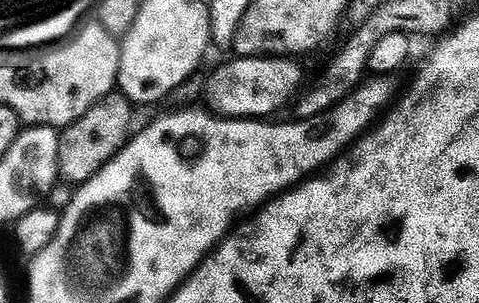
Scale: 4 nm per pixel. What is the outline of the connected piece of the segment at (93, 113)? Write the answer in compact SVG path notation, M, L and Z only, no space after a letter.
M112 94L99 101L77 122L59 132L59 174L71 186L78 186L100 175L111 159L127 147L131 132L133 105L126 96Z

